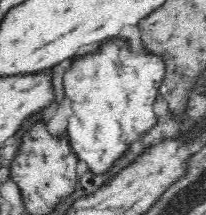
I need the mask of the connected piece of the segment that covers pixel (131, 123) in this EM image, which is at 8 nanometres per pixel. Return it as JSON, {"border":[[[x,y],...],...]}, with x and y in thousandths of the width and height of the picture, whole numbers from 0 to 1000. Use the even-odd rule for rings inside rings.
{"border":[[[534,177],[461,237],[364,270],[311,330],[306,405],[316,442],[340,460],[340,540],[320,581],[320,619],[374,740],[403,740],[461,809],[539,777],[617,679],[704,605],[752,581],[757,535],[743,521],[743,470],[762,451],[772,386],[791,377],[801,284],[772,256],[743,256],[714,228],[646,233],[617,177]]]}

